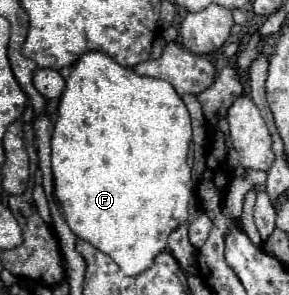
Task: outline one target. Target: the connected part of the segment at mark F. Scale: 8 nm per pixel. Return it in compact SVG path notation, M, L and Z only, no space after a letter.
M86 52L82 58L76 62L74 72L66 80L66 88L60 98L58 106L58 120L54 126L54 134L51 137L51 168L54 182L54 197L64 216L66 224L70 230L76 234L76 238L90 242L94 248L100 252L108 254L122 270L126 276L138 276L144 270L154 266L154 258L166 250L166 240L170 232L174 232L180 224L188 220L188 202L194 196L194 182L190 178L190 164L188 164L188 154L190 154L190 142L192 142L192 126L190 126L190 116L188 110L182 102L182 98L176 94L176 90L166 82L158 78L146 78L134 74L130 68L124 68L116 64L112 58L108 58L102 52Z

